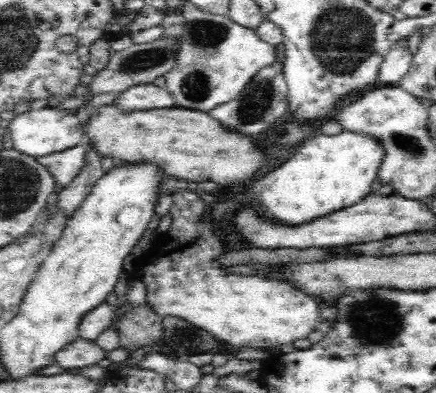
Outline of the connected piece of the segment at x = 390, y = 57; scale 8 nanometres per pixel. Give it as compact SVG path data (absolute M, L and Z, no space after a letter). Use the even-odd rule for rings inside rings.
M408 40L393 42L384 55L378 70L377 82L382 85L396 85L410 68L413 55L408 47Z

